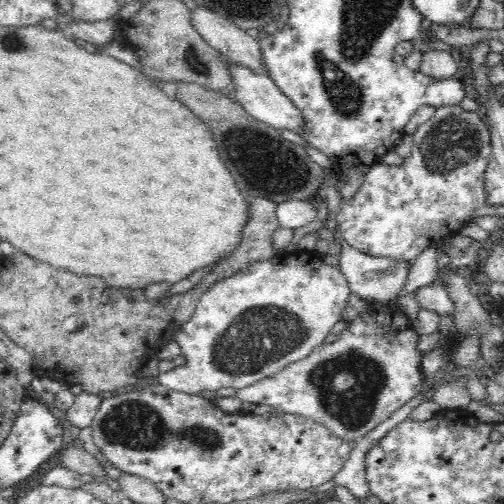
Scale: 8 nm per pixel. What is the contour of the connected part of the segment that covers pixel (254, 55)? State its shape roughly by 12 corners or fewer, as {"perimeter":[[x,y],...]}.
{"perimeter":[[201,4],[190,23],[212,48],[264,71],[258,39]]}

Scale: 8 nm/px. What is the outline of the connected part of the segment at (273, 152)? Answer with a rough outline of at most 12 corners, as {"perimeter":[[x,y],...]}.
{"perimeter":[[176,82],[242,194],[313,201],[302,145],[220,91]]}

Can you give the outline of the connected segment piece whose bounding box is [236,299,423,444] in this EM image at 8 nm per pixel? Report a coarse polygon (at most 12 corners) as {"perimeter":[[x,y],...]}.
{"perimeter":[[396,302],[240,389],[352,444],[420,393]]}

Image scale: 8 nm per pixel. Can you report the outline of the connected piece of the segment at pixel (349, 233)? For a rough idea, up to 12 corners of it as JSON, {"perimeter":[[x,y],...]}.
{"perimeter":[[437,108],[341,200],[362,254],[412,264],[487,204],[489,127]]}

